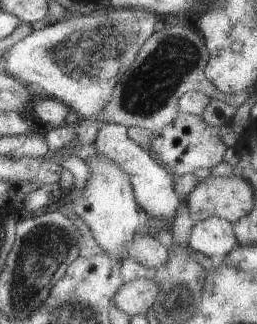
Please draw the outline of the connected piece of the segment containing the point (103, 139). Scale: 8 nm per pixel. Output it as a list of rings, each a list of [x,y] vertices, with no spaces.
[[[115,123],[101,124],[94,143],[98,154],[105,156],[107,160],[113,160],[123,172],[129,174],[138,206],[147,215],[161,218],[172,225],[177,218],[177,208],[181,204],[181,199],[175,192],[174,178],[169,176],[167,169],[155,162],[146,150],[129,138],[126,126]]]

